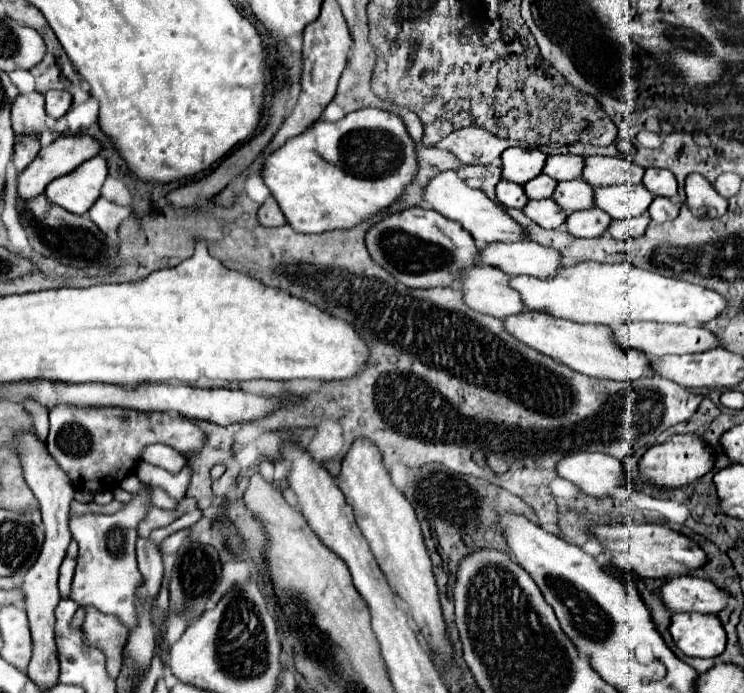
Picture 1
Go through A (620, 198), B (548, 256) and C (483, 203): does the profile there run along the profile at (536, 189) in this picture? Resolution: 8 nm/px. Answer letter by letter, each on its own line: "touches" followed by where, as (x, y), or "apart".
A: apart
B: apart
C: apart

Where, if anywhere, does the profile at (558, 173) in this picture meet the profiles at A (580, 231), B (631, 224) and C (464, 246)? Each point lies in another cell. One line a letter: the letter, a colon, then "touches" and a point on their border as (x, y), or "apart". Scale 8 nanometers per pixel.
A: apart
B: apart
C: apart

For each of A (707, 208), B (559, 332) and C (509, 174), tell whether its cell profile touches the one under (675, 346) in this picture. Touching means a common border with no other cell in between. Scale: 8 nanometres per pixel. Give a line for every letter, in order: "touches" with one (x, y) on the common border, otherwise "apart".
A: apart
B: touches (631, 351)
C: apart

